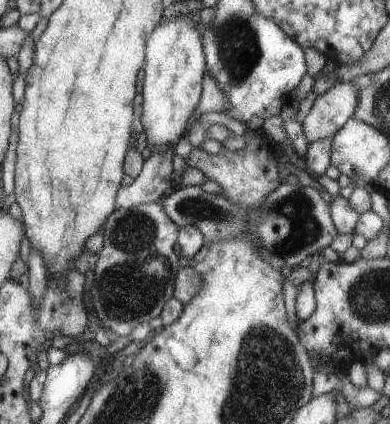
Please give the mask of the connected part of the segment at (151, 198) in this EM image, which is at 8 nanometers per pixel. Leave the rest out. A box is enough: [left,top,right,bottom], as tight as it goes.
[114,145,175,210]

